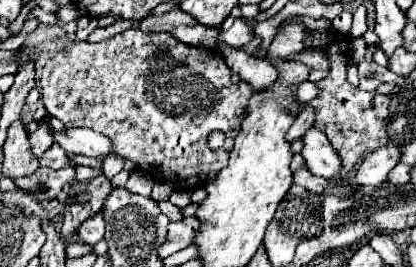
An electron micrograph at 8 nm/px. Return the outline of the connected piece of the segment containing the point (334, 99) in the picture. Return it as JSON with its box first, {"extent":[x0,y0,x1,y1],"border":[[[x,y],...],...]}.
{"extent":[305,32,389,172],"border":[[[331,32],[329,34],[329,42],[323,50],[323,56],[327,56],[327,60],[331,62],[329,66],[329,74],[319,80],[319,100],[311,100],[305,106],[315,110],[315,128],[321,130],[331,146],[335,148],[335,152],[339,154],[345,172],[351,172],[357,168],[357,164],[371,152],[375,152],[381,146],[387,146],[389,136],[387,136],[387,122],[389,122],[389,94],[383,96],[379,92],[365,92],[359,90],[355,86],[349,84],[347,80],[347,66],[351,62],[351,42],[347,40],[347,36],[339,34],[339,32]]]}

